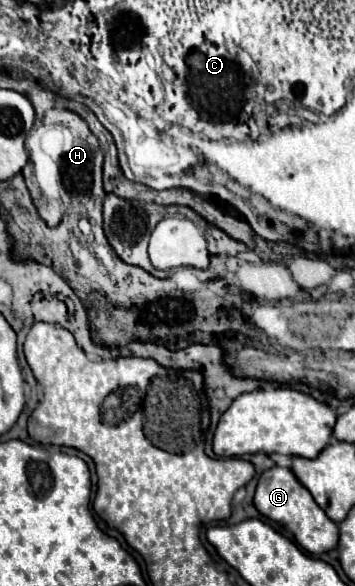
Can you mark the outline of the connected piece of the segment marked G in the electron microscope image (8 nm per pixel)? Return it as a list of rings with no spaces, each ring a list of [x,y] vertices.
[[[271,467],[267,469],[257,483],[257,491],[255,491],[255,499],[253,499],[257,511],[261,515],[265,515],[271,521],[277,521],[281,525],[285,525],[291,535],[295,537],[295,541],[313,555],[325,553],[335,549],[337,539],[339,539],[339,531],[337,525],[323,513],[323,509],[313,501],[311,493],[297,481],[297,477],[291,473],[291,469],[285,467]]]

